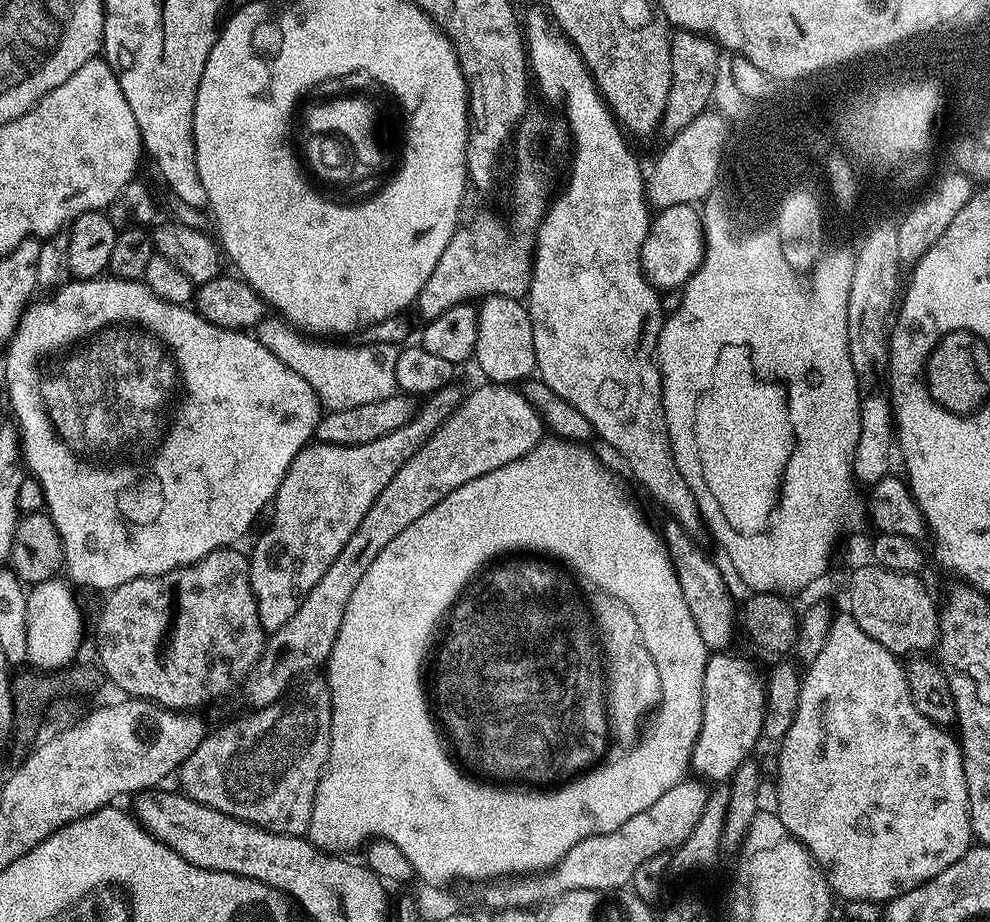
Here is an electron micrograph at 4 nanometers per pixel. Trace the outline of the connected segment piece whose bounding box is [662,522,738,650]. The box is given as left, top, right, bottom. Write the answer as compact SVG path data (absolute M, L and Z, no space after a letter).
M671 522L665 523L662 540L666 545L667 555L672 557L672 569L676 571L678 586L682 586L682 598L686 598L686 606L690 610L690 618L694 618L694 626L698 626L698 634L704 647L709 650L724 650L732 640L736 628L738 632L738 608L734 598L728 592L721 569L708 560L693 542L693 537L683 528Z

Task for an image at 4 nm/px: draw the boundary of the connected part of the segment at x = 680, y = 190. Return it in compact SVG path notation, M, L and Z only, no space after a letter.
M705 110L689 125L675 133L660 152L656 165L646 176L646 199L653 209L661 210L679 204L695 205L718 188L721 183L723 146L730 137L729 121L716 110Z

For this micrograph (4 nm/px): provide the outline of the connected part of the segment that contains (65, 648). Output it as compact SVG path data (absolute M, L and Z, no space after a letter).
M53 578L33 585L27 593L27 661L39 671L59 671L71 665L82 642L82 612L71 588Z

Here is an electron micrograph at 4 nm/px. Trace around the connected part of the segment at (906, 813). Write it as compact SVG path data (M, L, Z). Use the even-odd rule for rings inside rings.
M851 614L837 615L830 626L830 634L826 638L826 646L822 646L822 654L807 665L800 682L798 698L798 714L794 714L794 722L790 730L786 730L784 739L779 741L780 757L776 760L776 805L774 811L780 817L782 826L786 826L788 834L800 841L808 850L808 855L816 861L824 874L829 888L837 897L844 900L880 900L887 902L901 896L904 892L914 890L918 885L926 883L930 878L942 874L946 866L954 866L966 850L973 847L972 823L968 813L968 787L964 773L964 756L955 735L941 725L930 722L914 706L910 698L908 680L904 677L905 665L882 642L874 642L858 622L854 622Z

